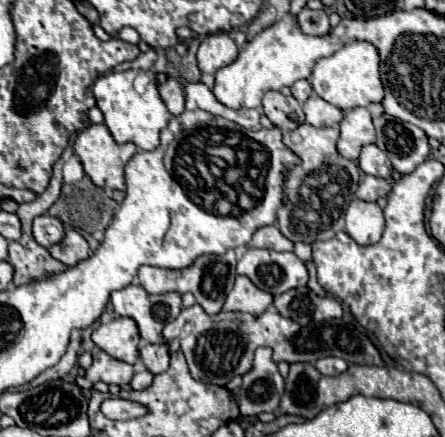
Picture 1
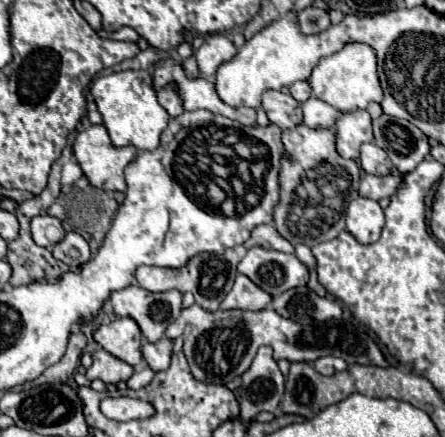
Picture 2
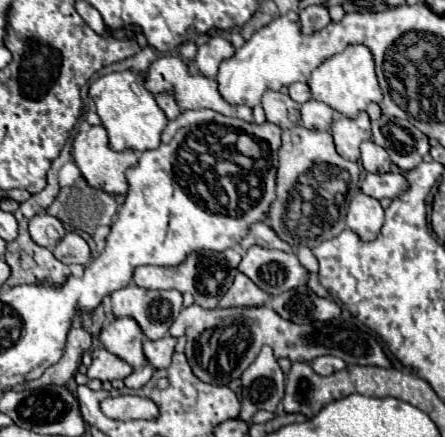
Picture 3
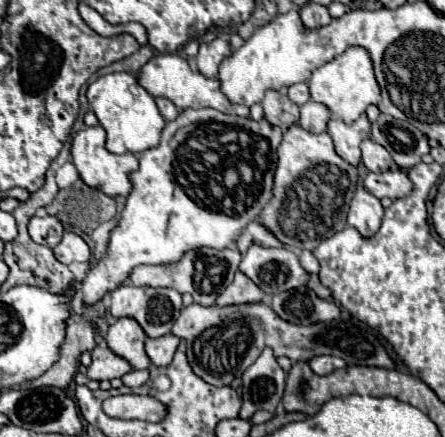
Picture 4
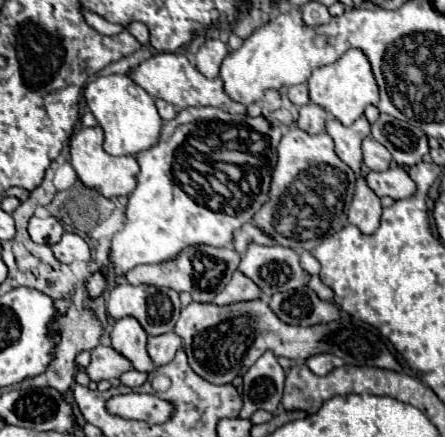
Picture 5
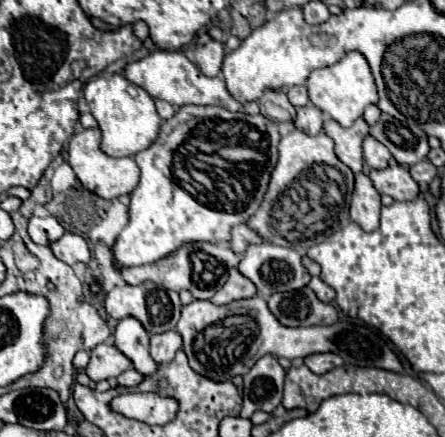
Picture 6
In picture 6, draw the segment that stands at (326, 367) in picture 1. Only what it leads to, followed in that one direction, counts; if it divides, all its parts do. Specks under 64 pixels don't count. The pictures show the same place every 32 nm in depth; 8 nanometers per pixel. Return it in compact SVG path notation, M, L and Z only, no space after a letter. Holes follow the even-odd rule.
M328 352L328 354L310 354L310 356L304 358L304 364L316 374L324 374L324 372L336 368L336 366L342 366L342 362L344 360L338 354L332 354L332 352Z

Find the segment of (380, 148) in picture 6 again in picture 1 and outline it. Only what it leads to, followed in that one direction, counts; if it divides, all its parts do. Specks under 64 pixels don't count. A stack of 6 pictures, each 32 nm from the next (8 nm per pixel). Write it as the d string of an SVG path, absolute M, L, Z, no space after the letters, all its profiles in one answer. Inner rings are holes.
M368 144L368 146L362 148L358 164L366 174L372 174L372 176L378 176L378 178L392 174L392 164L390 164L388 156L376 144Z

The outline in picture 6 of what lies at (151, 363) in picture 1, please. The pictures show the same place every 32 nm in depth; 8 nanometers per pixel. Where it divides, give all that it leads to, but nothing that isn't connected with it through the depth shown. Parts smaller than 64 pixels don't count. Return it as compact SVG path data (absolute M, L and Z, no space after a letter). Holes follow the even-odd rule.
M176 330L150 336L150 354L158 364L172 362L180 348L182 348L182 336Z

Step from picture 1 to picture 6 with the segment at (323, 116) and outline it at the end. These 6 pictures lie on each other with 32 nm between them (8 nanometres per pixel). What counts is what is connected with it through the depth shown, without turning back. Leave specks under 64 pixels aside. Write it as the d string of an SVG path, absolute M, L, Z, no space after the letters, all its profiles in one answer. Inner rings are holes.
M306 104L304 108L296 110L294 126L296 126L296 130L300 130L304 134L316 136L316 134L322 132L322 112L316 106Z

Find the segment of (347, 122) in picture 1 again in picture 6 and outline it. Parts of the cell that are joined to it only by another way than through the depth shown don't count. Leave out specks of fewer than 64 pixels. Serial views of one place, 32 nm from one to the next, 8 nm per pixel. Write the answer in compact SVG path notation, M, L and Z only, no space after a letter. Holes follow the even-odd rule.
M324 118L324 132L334 140L338 160L350 166L352 172L360 172L364 164L362 140L370 132L364 118L358 118L350 128L342 128L332 118Z

